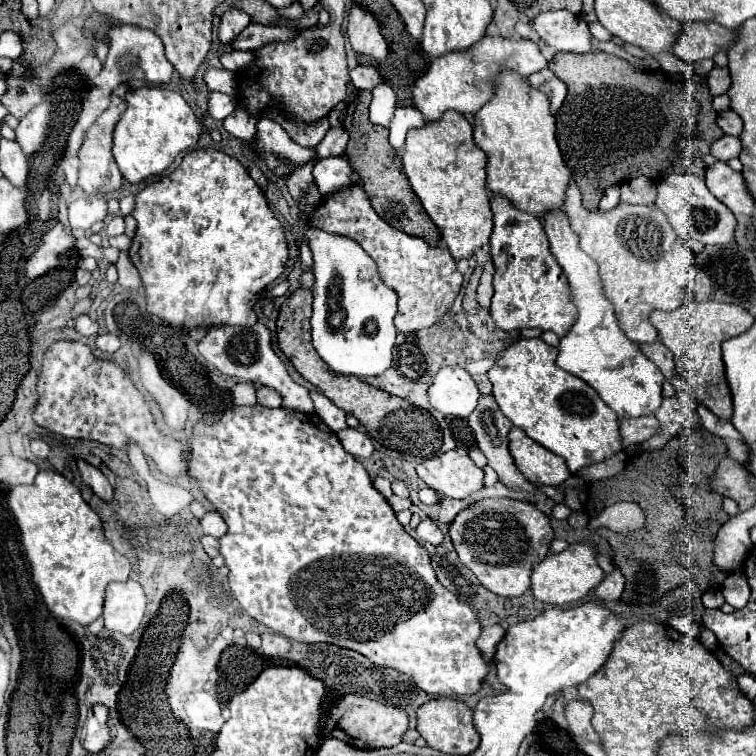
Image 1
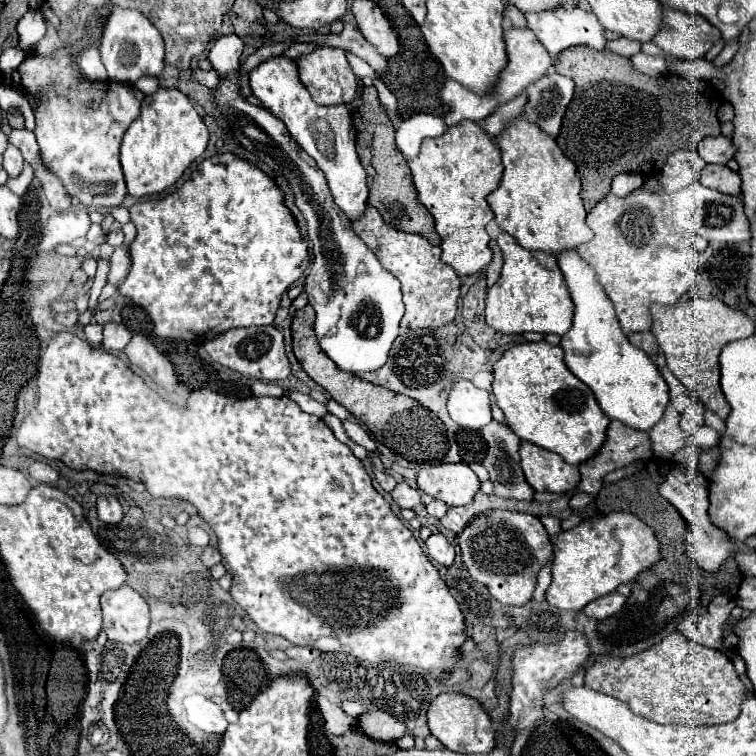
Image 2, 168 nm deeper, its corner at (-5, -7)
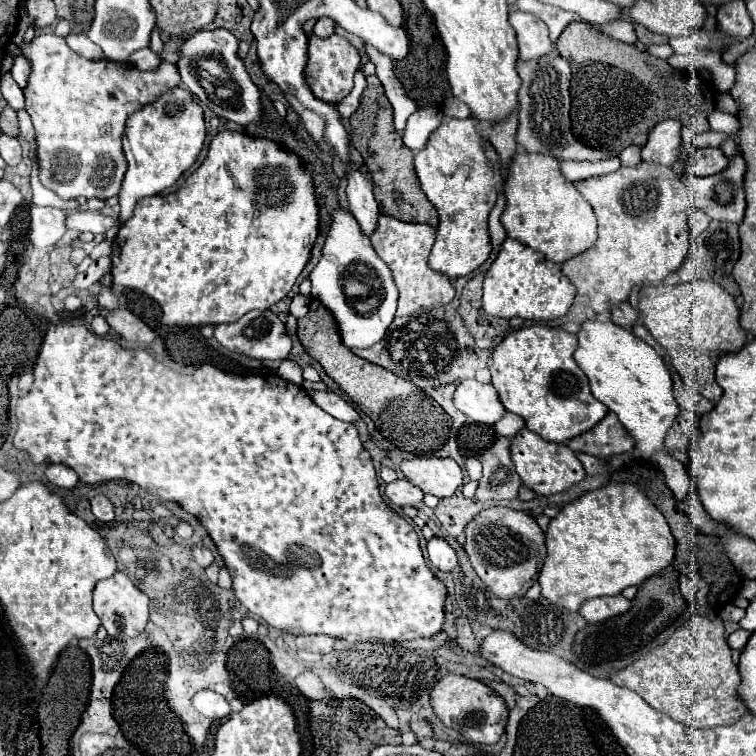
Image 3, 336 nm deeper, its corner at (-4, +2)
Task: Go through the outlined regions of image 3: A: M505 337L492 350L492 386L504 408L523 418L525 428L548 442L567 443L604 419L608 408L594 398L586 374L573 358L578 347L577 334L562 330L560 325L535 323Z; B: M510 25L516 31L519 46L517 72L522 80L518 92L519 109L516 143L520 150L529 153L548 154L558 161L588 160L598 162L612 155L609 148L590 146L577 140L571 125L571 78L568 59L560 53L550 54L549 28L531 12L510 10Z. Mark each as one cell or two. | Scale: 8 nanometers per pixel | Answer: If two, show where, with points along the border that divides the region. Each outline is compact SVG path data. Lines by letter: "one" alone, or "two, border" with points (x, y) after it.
A: one
B: two, border (549, 53), (537, 58), (519, 61)

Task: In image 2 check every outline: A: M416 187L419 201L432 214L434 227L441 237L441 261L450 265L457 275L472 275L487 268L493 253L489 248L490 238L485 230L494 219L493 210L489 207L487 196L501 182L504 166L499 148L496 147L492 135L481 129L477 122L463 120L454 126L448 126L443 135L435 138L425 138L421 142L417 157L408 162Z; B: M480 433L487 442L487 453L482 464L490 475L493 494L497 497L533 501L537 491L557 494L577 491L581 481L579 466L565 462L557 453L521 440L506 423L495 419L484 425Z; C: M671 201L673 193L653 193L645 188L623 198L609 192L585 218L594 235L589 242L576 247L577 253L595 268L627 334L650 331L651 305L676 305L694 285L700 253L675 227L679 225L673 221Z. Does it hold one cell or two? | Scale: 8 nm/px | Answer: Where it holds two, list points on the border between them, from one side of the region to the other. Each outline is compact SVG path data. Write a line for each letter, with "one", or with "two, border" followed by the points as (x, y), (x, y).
A: one
B: two, border (521, 440), (517, 451), (520, 469), (526, 482), (535, 491)
C: one

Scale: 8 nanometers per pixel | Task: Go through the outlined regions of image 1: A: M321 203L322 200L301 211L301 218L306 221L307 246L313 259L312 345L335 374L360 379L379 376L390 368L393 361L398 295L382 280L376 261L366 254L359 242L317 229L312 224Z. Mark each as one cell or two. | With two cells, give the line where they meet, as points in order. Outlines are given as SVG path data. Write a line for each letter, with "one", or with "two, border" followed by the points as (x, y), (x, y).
A: one

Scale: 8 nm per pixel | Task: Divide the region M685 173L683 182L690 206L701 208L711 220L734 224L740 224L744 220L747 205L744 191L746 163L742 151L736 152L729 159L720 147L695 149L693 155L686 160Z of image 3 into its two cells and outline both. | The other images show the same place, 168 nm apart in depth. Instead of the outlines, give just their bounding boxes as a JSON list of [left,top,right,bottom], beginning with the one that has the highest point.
[[685,147,729,178],[683,151,747,224]]

